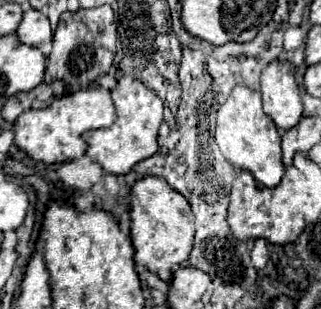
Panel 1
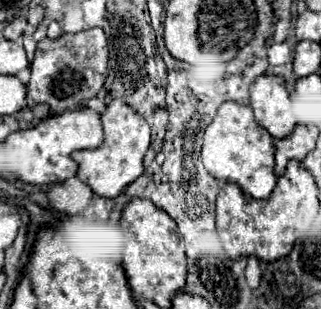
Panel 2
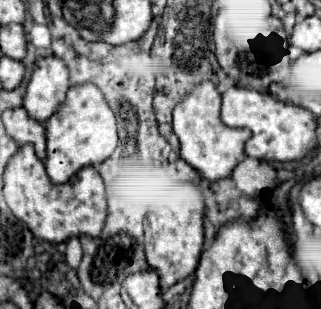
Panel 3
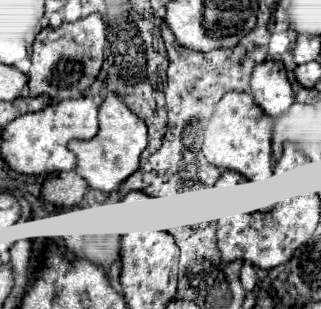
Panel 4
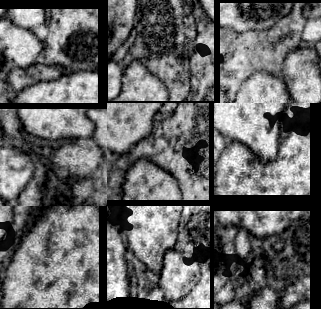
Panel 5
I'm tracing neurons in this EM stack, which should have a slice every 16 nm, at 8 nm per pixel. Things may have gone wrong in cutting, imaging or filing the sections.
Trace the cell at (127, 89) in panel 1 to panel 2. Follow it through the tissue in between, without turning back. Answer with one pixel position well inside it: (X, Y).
(119, 161)

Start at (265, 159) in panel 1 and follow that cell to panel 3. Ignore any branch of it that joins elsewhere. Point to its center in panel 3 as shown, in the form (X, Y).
(83, 133)

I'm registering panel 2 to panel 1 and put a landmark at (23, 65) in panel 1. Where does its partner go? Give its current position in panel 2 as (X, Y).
(2, 92)

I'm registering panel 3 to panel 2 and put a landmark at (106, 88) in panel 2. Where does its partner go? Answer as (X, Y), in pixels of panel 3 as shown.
(216, 67)

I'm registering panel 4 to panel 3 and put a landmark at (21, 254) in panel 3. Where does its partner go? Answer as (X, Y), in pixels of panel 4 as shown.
(300, 280)

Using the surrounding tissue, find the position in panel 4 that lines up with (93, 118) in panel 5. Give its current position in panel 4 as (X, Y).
(74, 150)

